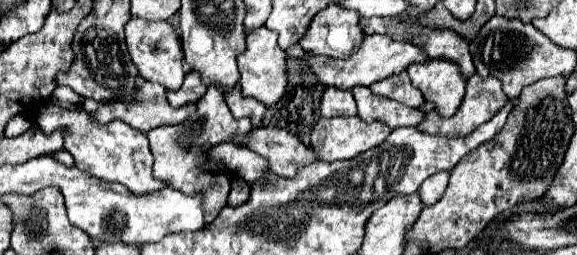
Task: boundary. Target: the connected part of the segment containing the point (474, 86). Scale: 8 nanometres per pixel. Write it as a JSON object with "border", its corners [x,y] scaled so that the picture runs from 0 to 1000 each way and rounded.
{"border":[[[818,290],[811,314],[804,400],[790,431],[790,447],[769,463],[759,447],[759,431],[749,431],[745,447],[738,447],[738,471],[724,502],[745,525],[804,533],[815,525],[821,502],[828,502],[835,478],[849,471],[877,392],[880,384],[870,353],[867,314],[860,314],[856,298],[835,306],[828,290]]]}

